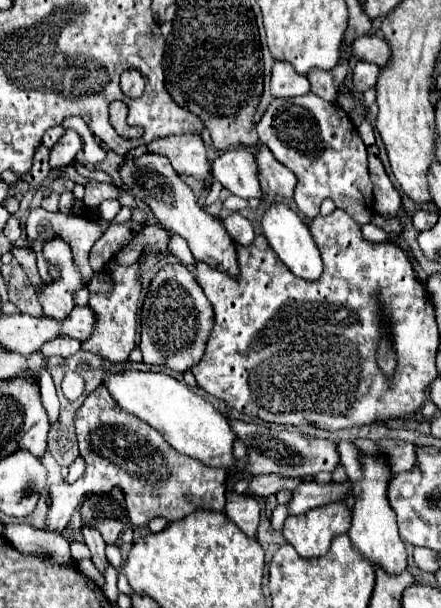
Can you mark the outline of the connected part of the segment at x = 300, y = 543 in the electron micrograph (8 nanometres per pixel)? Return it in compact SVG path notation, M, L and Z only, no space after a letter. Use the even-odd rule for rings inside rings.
M344 502L310 508L300 516L290 516L284 522L284 538L304 558L324 556L330 550L334 536L348 532L352 514Z

